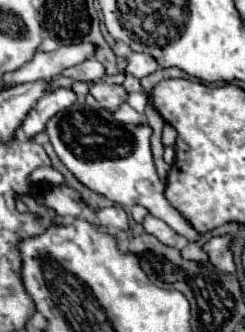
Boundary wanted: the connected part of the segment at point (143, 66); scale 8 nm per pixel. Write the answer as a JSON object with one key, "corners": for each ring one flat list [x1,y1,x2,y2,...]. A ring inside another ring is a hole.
{"corners":[[131,54,131,58,127,60,125,72,135,76,135,78,145,78,151,72,155,72,157,68,159,68,159,64,149,54]]}

